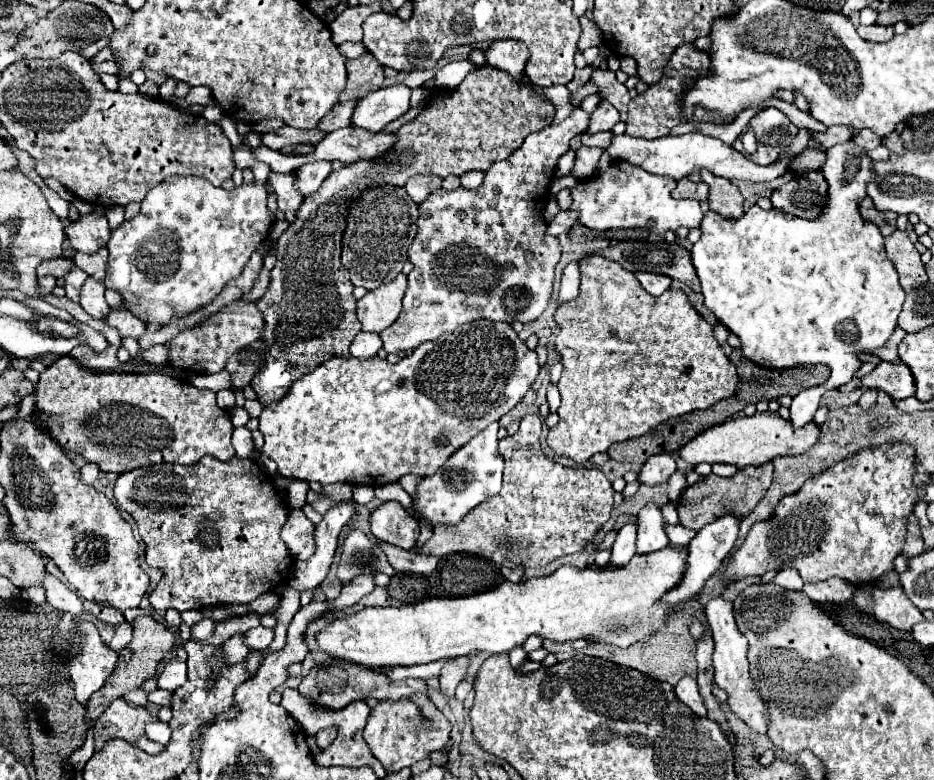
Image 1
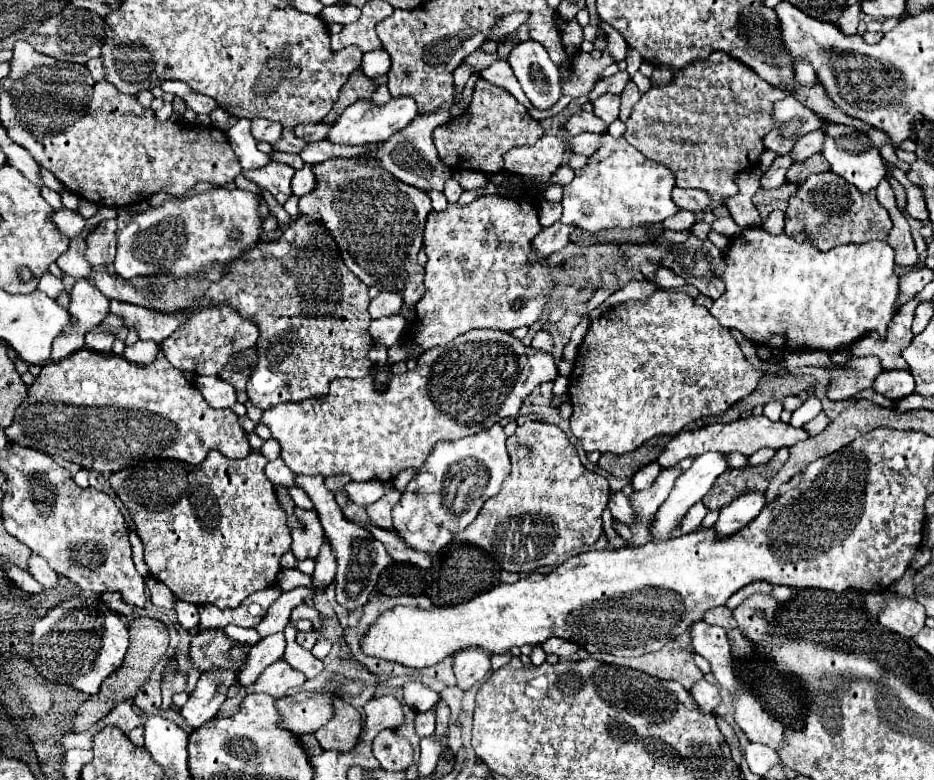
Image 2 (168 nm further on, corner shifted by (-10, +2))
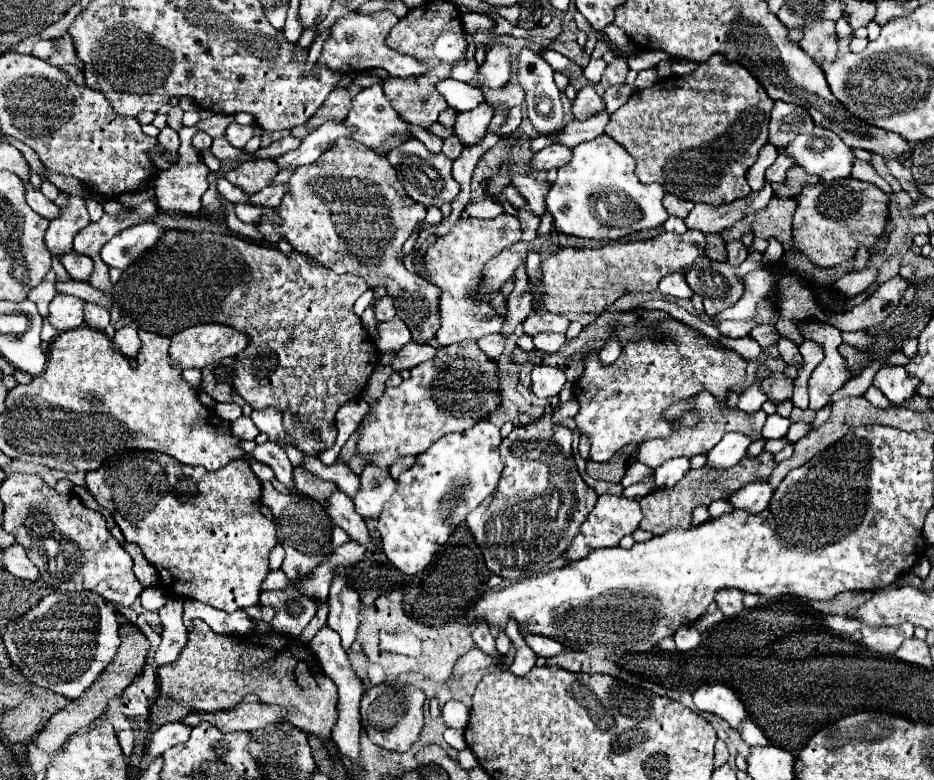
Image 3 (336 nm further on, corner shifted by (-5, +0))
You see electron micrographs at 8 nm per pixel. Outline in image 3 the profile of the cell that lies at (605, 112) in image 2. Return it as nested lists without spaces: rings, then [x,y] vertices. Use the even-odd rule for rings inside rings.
[[[592,84],[584,86],[584,88],[578,92],[578,96],[576,96],[576,100],[574,100],[574,106],[572,106],[572,112],[574,112],[574,118],[576,118],[576,120],[588,120],[588,118],[600,114],[602,110],[606,110],[606,102],[604,102],[604,98],[594,90]]]

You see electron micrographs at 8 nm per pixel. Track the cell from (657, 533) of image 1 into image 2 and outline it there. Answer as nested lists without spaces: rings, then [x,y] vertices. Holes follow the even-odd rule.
[[[705,452],[705,454],[697,456],[695,462],[693,462],[693,466],[691,466],[689,470],[685,470],[685,472],[677,478],[675,488],[671,490],[669,498],[667,498],[667,500],[663,502],[663,506],[659,508],[657,518],[655,518],[655,522],[653,522],[653,528],[651,528],[653,540],[667,540],[669,536],[673,536],[673,532],[675,532],[675,528],[677,528],[677,524],[679,524],[679,518],[711,490],[715,478],[721,476],[727,468],[729,468],[729,464],[727,464],[725,454],[719,454],[719,452]]]

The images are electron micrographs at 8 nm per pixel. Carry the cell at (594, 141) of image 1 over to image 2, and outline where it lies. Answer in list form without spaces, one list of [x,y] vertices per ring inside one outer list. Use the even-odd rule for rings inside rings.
[[[585,132],[585,134],[579,134],[579,136],[567,138],[567,144],[569,144],[569,150],[571,150],[573,154],[579,154],[579,156],[591,156],[591,154],[597,150],[599,140],[601,140],[601,134]]]

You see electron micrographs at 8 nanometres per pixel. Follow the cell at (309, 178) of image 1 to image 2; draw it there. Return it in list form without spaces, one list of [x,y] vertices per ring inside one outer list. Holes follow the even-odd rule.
[[[305,164],[305,168],[297,170],[293,180],[291,180],[291,192],[295,196],[303,196],[309,194],[315,188],[315,174],[313,174],[313,166]]]

